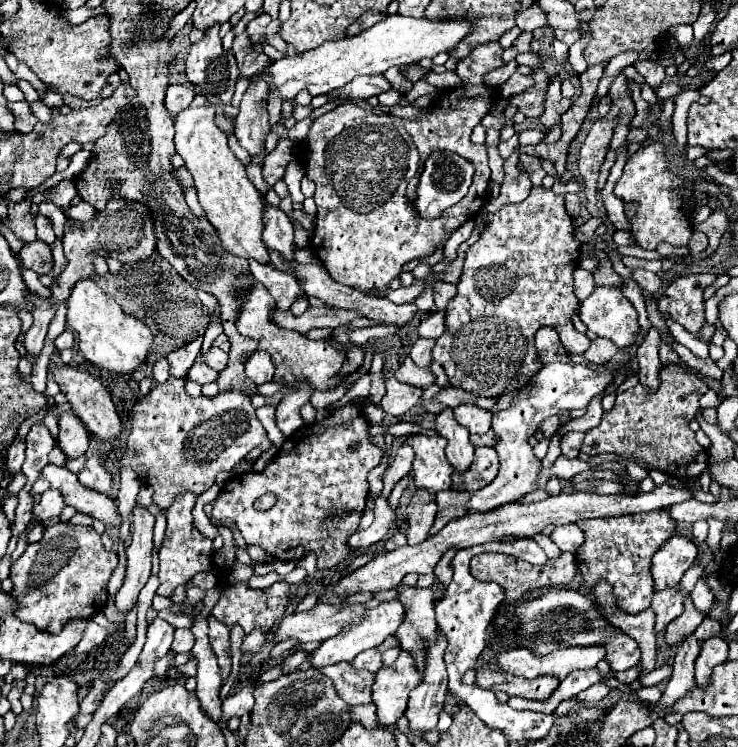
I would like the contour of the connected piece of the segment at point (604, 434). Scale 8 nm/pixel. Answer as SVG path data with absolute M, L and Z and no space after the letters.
M669 367L657 391L649 391L645 385L635 385L631 391L621 393L615 399L611 411L603 413L601 423L585 433L581 453L615 453L641 467L659 469L665 475L679 479L695 479L707 469L707 449L695 441L695 433L689 429L689 421L699 411L699 397L707 391L705 381L687 373L681 367Z

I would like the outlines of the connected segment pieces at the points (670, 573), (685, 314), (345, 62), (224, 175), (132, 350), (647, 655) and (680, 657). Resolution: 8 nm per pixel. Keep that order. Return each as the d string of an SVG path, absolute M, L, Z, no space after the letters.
M673 535L667 539L661 549L653 555L651 575L655 581L655 589L665 589L669 585L677 585L683 573L693 565L695 545L685 535Z
M711 273L677 275L657 299L657 305L663 313L669 313L669 317L683 325L689 333L699 335L705 325L703 289L715 279L717 275Z
M387 15L383 21L355 37L329 41L305 51L299 57L285 57L275 61L269 69L269 75L265 75L265 81L269 87L277 87L281 99L293 99L301 89L307 89L311 95L327 95L335 89L341 89L357 75L383 73L389 67L419 63L425 57L433 59L441 51L449 53L473 31L473 27L475 19L469 15L449 19L413 19L403 15Z
M213 105L187 107L175 115L175 151L183 157L185 167L195 179L199 203L211 225L217 229L225 251L267 263L267 247L261 241L261 195L251 181L247 181L243 163L233 155L227 145L227 135L217 127Z
M81 279L71 289L71 297L67 299L67 325L77 333L79 349L85 355L85 359L89 359L97 367L117 371L117 373L135 371L137 363L145 361L145 357L149 353L149 347L151 347L151 341L153 341L153 335L151 335L149 327L145 323L141 323L139 319L127 315L107 293L103 293L103 289L93 279Z
M597 583L595 585L595 599L597 603L603 607L605 615L609 621L613 621L617 627L621 627L627 635L631 635L643 655L641 655L641 675L645 673L651 673L651 669L655 669L655 633L653 633L653 627L655 627L655 613L653 609L648 608L636 615L627 615L623 611L619 611L611 599L611 589L609 589L609 583Z
M689 635L683 641L683 645L679 647L675 661L673 661L673 675L667 681L661 699L655 705L651 705L652 711L663 711L669 705L673 705L675 701L679 701L681 697L685 697L689 691L693 691L693 687L695 687L693 665L699 655L699 649L701 649L699 641L693 635Z

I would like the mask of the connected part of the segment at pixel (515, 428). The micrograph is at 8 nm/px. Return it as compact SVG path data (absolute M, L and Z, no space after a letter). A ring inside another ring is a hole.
M619 351L617 357L613 357L613 361L609 361L599 371L591 371L591 369L587 369L587 365L573 365L573 363L549 363L549 365L545 365L533 377L533 391L523 393L509 409L493 415L493 431L497 435L495 451L499 455L499 473L489 485L473 491L471 499L467 501L467 513L495 511L507 503L519 501L529 491L537 489L537 479L539 479L543 465L533 455L533 449L529 445L529 437L535 433L537 425L543 419L563 411L563 409L585 409L587 403L591 401L591 397L601 393L607 387L607 383L613 381L617 369L621 365L627 365L631 359L633 359L633 355Z

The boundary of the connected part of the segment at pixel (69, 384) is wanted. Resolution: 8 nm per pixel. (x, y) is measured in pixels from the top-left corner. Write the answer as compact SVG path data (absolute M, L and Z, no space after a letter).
M61 359L57 361L57 367L53 369L53 377L59 383L61 391L67 395L67 401L71 403L71 409L81 417L81 421L87 425L87 429L101 439L115 439L121 435L121 419L115 411L115 405L109 397L109 391L89 373L81 373L65 365Z

